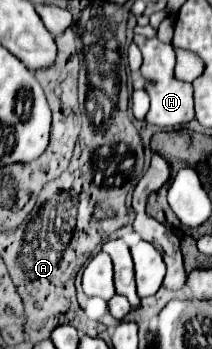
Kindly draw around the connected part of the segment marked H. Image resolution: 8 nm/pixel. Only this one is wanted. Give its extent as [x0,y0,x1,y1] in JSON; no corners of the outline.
[134,36,194,126]

